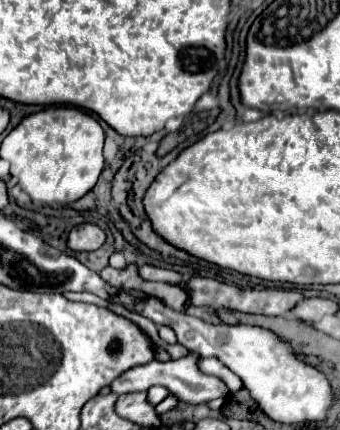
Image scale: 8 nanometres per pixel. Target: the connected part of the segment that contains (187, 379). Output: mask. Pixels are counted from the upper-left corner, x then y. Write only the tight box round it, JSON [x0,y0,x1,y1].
[111,353,225,405]

